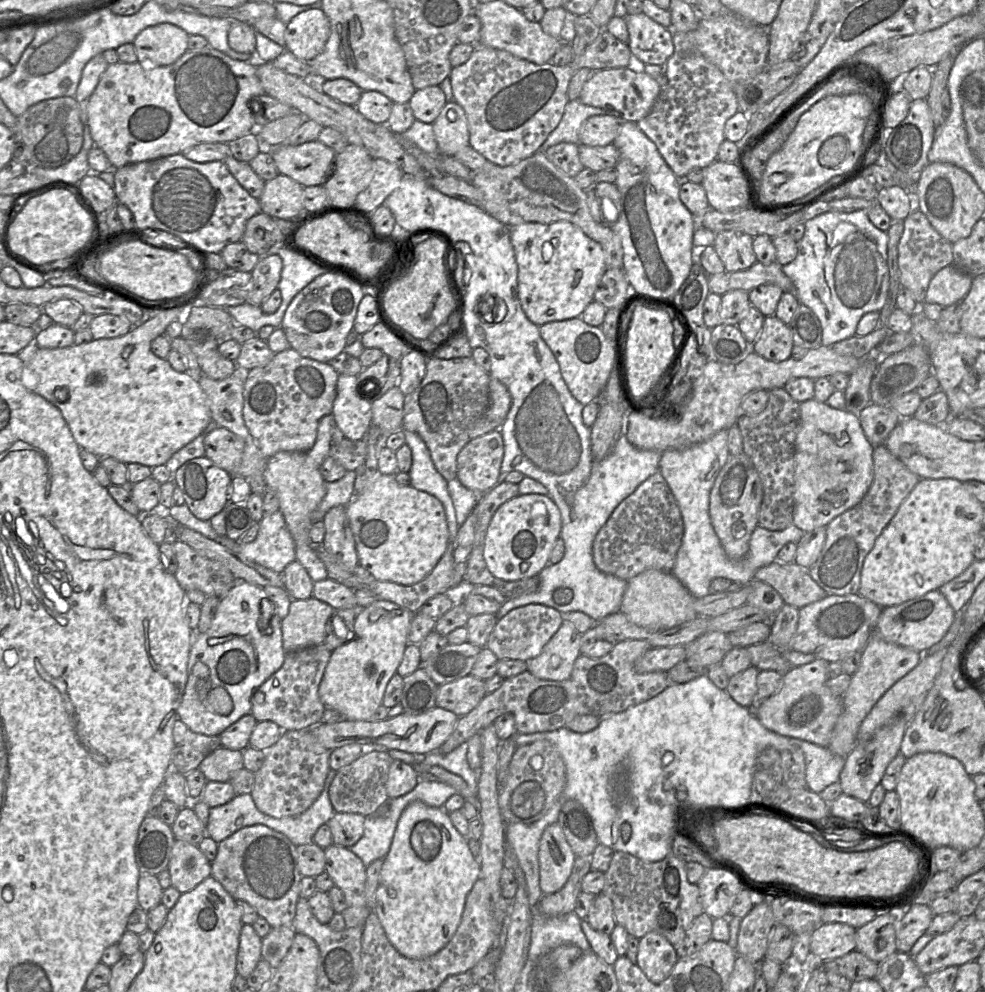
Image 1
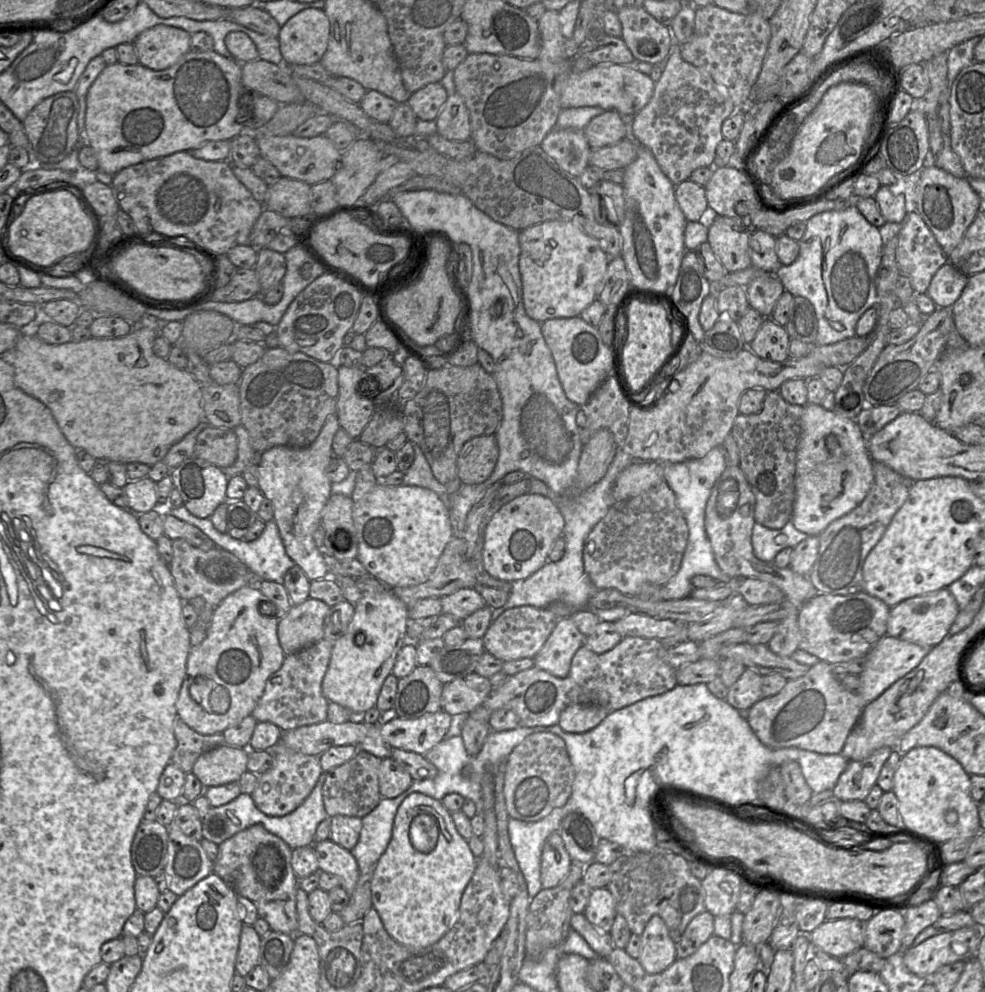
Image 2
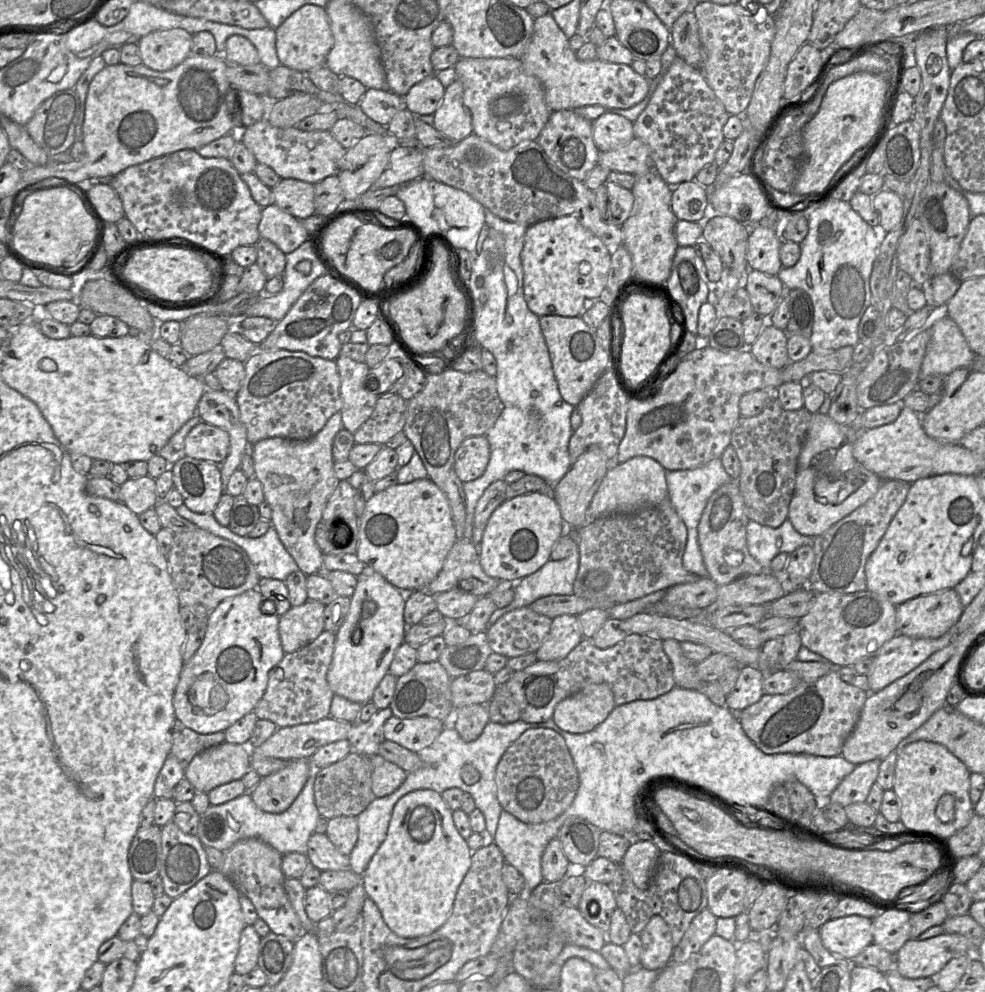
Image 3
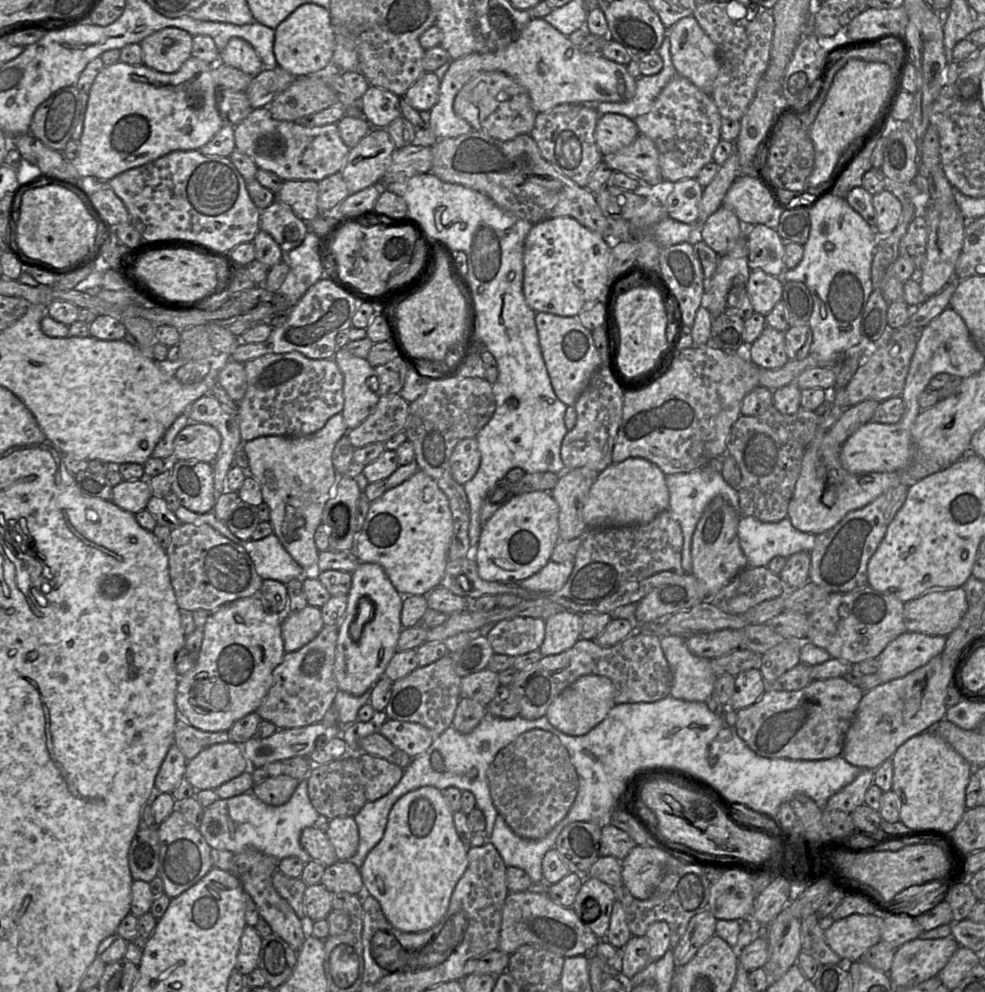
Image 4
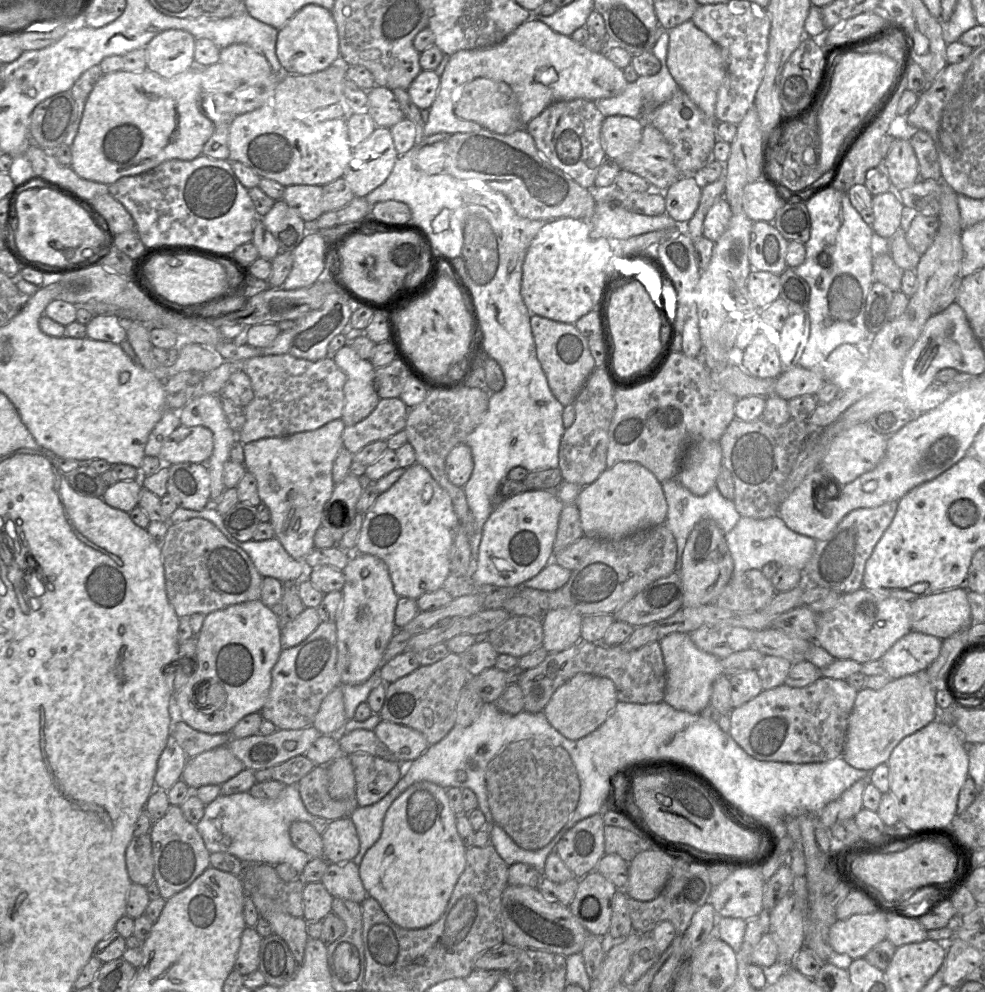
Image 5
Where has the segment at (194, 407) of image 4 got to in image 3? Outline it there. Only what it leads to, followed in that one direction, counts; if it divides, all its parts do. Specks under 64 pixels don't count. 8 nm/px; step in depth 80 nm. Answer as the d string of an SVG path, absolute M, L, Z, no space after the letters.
M223 390L205 391L198 403L196 415L202 422L219 427L229 434L230 451L220 465L225 493L229 478L240 467L244 451L252 446L247 441L246 428L240 420L236 395Z

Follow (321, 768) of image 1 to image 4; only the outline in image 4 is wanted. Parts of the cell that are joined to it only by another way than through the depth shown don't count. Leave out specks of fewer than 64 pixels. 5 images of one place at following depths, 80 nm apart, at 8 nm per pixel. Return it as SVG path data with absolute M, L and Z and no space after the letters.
M290 776L268 777L260 784L255 784L251 793L266 805L281 806L289 801L301 780Z

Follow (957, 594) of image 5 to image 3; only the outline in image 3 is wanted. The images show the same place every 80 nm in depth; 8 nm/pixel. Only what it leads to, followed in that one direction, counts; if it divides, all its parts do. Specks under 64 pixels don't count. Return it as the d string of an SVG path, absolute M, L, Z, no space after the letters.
M943 589L896 606L897 634L936 639L957 623L964 610L954 589Z

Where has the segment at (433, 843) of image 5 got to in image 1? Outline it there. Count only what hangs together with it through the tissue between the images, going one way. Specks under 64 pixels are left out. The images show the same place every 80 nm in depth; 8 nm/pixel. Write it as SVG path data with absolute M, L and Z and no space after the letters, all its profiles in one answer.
M413 802L401 814L391 847L383 859L373 912L401 955L423 959L436 954L451 940L460 924L467 895L479 878L480 862L472 856L466 838L454 827L444 808Z

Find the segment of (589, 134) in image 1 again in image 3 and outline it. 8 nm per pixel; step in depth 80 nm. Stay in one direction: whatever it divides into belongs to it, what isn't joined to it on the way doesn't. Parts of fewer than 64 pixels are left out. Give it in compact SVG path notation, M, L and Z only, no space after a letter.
M606 111L592 122L592 136L600 153L611 151L634 138L633 123L623 116Z

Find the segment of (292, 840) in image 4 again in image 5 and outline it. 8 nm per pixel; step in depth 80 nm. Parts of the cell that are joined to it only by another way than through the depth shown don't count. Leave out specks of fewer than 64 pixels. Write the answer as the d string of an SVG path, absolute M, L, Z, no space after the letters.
M297 784L287 785L276 799L257 799L249 792L228 796L220 795L213 802L205 806L204 816L198 823L197 831L201 835L205 847L212 853L223 852L231 854L244 864L290 864L300 874L311 858L296 848L290 838L289 829L293 822L303 821L312 823L315 818L305 808Z

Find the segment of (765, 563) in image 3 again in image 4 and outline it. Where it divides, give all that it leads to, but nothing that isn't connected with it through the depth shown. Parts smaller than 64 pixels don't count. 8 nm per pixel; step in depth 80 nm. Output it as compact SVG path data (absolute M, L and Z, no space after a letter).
M752 516L740 518L737 534L740 547L747 559L748 568L766 567L777 556L787 559L798 552L810 553L814 548L817 536L798 531L787 517L778 522L762 522Z

